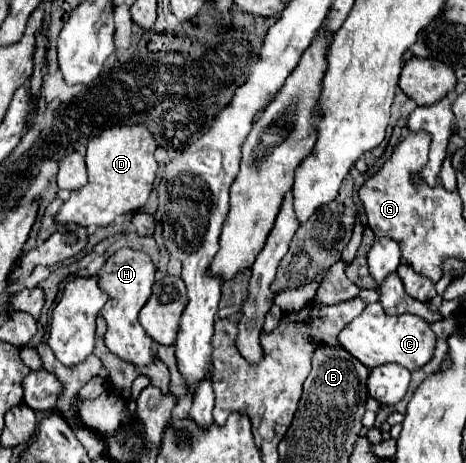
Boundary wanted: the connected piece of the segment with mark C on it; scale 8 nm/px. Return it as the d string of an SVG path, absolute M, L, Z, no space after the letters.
M370 303L366 305L362 315L358 315L342 329L342 333L338 335L338 343L348 353L352 353L358 361L362 361L368 369L386 363L398 363L410 371L416 371L432 359L436 347L436 335L430 329L430 325L418 315L404 313L404 315L390 317L384 313L380 303Z

